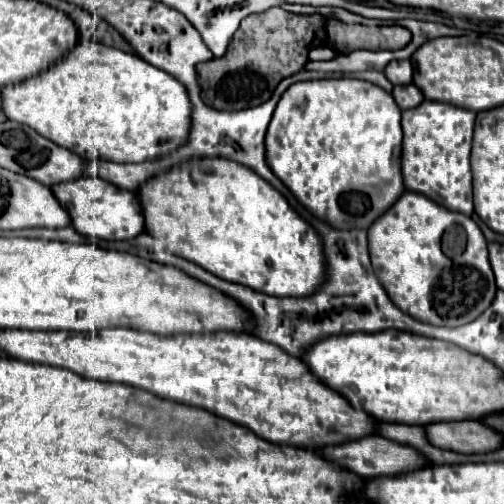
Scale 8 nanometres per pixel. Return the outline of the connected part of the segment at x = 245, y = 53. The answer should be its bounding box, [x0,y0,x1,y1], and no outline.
[197,8,327,100]

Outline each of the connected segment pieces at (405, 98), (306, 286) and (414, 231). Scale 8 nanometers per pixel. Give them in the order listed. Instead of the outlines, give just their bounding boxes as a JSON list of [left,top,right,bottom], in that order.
[[393,84,425,110],[137,160,327,298],[369,192,497,326]]

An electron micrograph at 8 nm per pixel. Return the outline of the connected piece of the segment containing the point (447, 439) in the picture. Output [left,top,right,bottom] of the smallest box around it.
[423,420,501,454]

